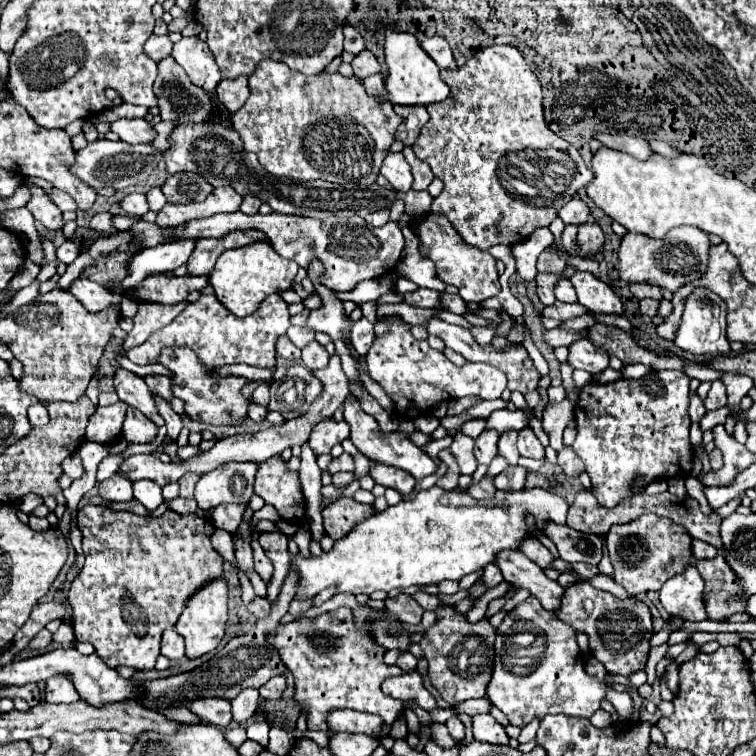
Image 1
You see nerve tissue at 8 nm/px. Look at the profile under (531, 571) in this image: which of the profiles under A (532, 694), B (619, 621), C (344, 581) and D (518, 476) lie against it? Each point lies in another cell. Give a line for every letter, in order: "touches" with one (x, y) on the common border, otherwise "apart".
A: touches (542, 605)
B: touches (560, 601)
C: touches (503, 549)
D: apart

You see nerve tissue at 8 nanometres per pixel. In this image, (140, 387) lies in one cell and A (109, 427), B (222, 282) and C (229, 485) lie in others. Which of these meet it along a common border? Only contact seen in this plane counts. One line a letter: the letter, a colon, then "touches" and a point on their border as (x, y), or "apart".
A: touches (124, 402)
B: apart
C: apart

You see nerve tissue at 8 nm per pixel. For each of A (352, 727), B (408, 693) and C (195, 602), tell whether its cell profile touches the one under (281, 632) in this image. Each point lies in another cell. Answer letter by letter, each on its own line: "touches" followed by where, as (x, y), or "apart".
A: touches (357, 711)
B: touches (390, 695)
C: apart

